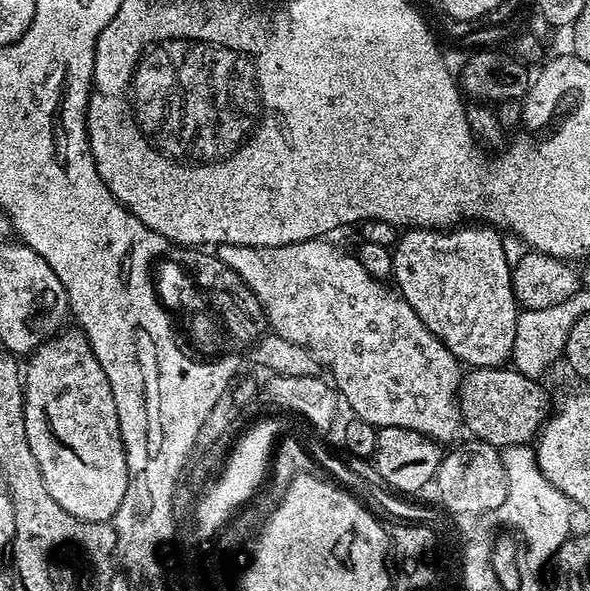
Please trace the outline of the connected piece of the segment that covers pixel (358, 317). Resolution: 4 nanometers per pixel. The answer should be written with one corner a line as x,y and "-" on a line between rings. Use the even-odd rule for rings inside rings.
319,238
296,242
295,244
285,244
284,246
219,244
216,248
216,254
232,270
236,270
236,274
240,274
240,278
249,286
252,294
256,294
260,306
266,312
266,323
272,329
273,335
284,338
288,342
296,342
296,346
304,346
304,350
308,350
321,367
323,364
328,371
334,372
333,387
340,393
342,400
346,399
346,404
351,408
351,413
355,417
373,424
376,429
407,428
413,432
420,433
421,436
429,436
431,440
439,445
453,445
454,443
452,442
457,438
458,431
461,433
464,428
462,411
458,408
458,386
462,383
464,375
463,365
440,343
436,338
436,334
432,334
428,330
428,326
424,326
424,322
420,322
416,310
412,310
412,306
408,306
408,302
402,295
394,290
389,292
386,289
387,285
383,281
372,278
372,274
368,274
368,270
364,270
364,266
358,260
357,255
350,253
349,256
348,253
341,252
336,245
329,244
330,242
329,239

